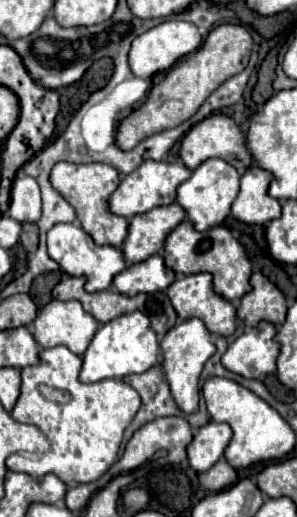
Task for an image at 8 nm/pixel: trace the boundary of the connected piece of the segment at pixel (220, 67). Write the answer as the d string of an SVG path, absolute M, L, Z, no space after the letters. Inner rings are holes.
M235 24L215 26L209 32L209 36L205 38L203 46L199 50L187 54L183 60L179 60L167 72L167 76L151 88L151 92L149 92L147 100L143 102L143 106L133 110L119 124L115 144L121 150L131 150L143 138L147 138L151 134L159 134L159 132L169 130L169 128L175 128L175 126L183 124L185 120L189 120L201 108L201 104L207 100L207 96L213 90L217 90L225 80L239 74L247 66L251 44L253 44L253 40L251 40L249 32L243 26L235 26Z

